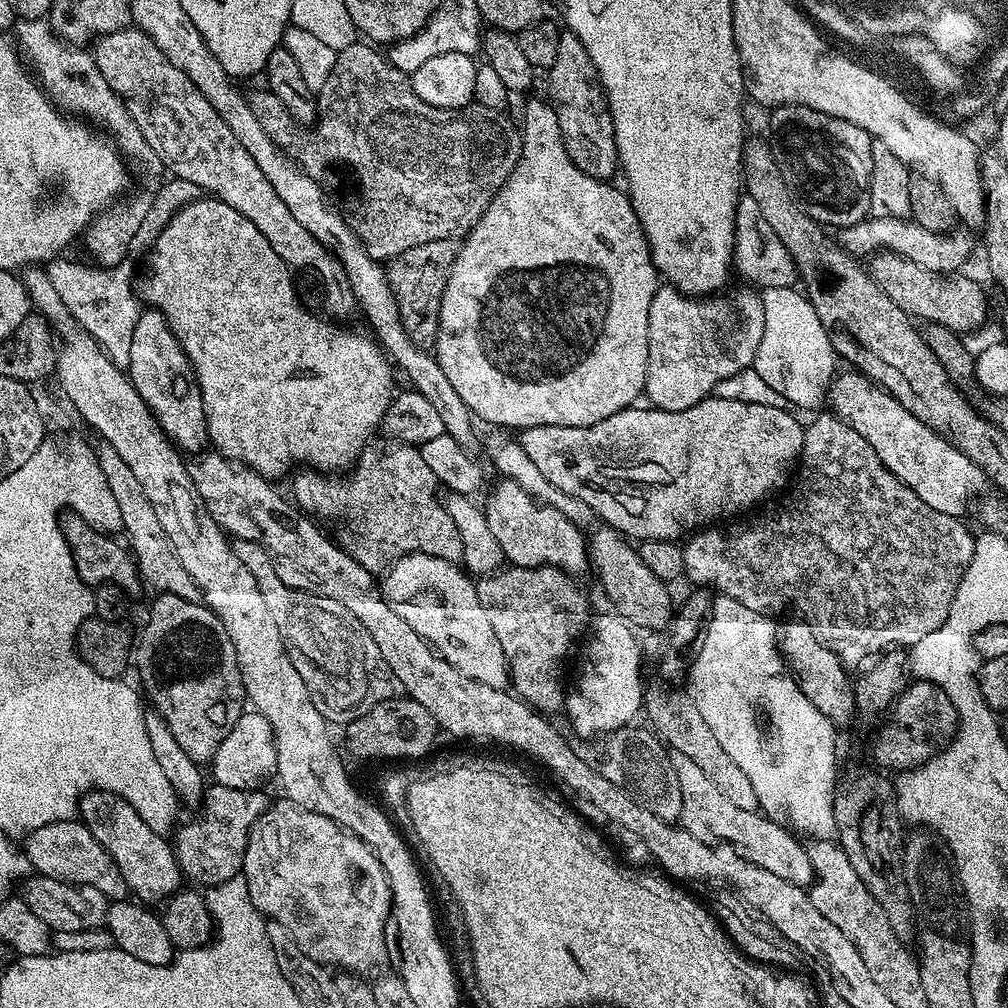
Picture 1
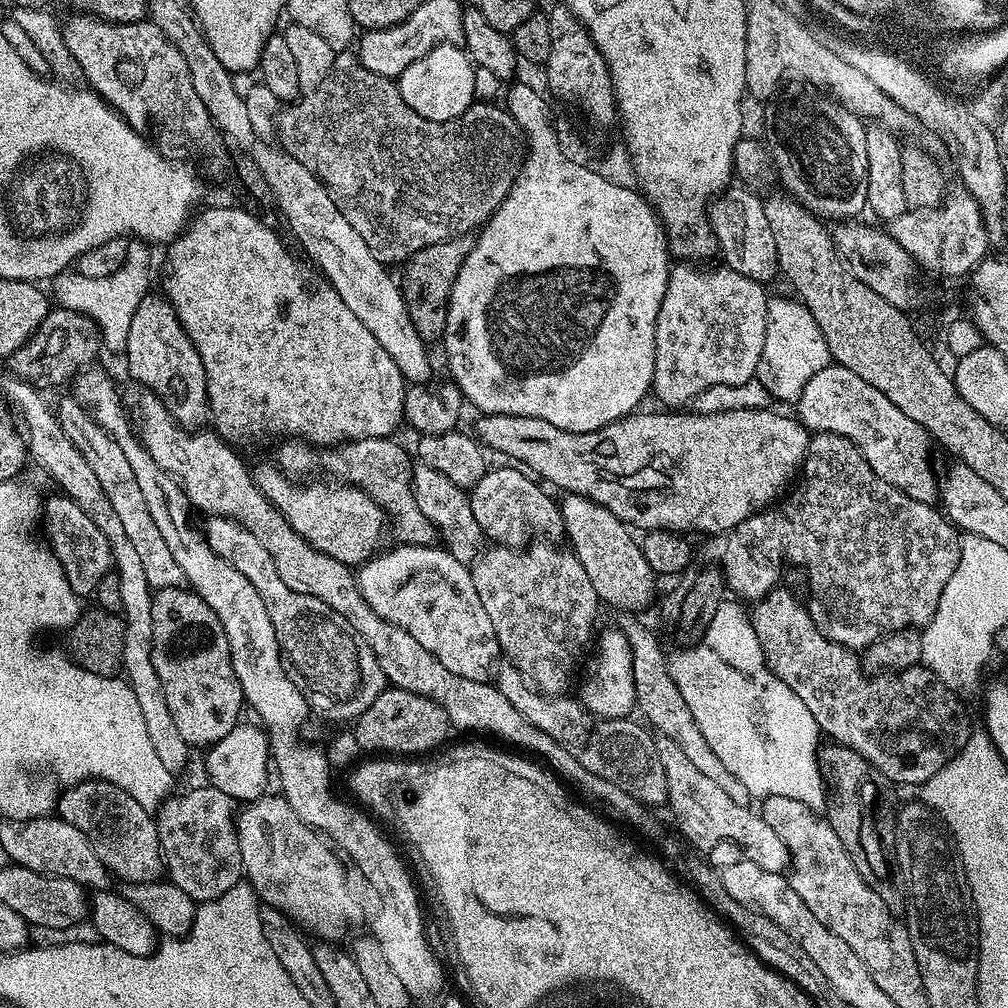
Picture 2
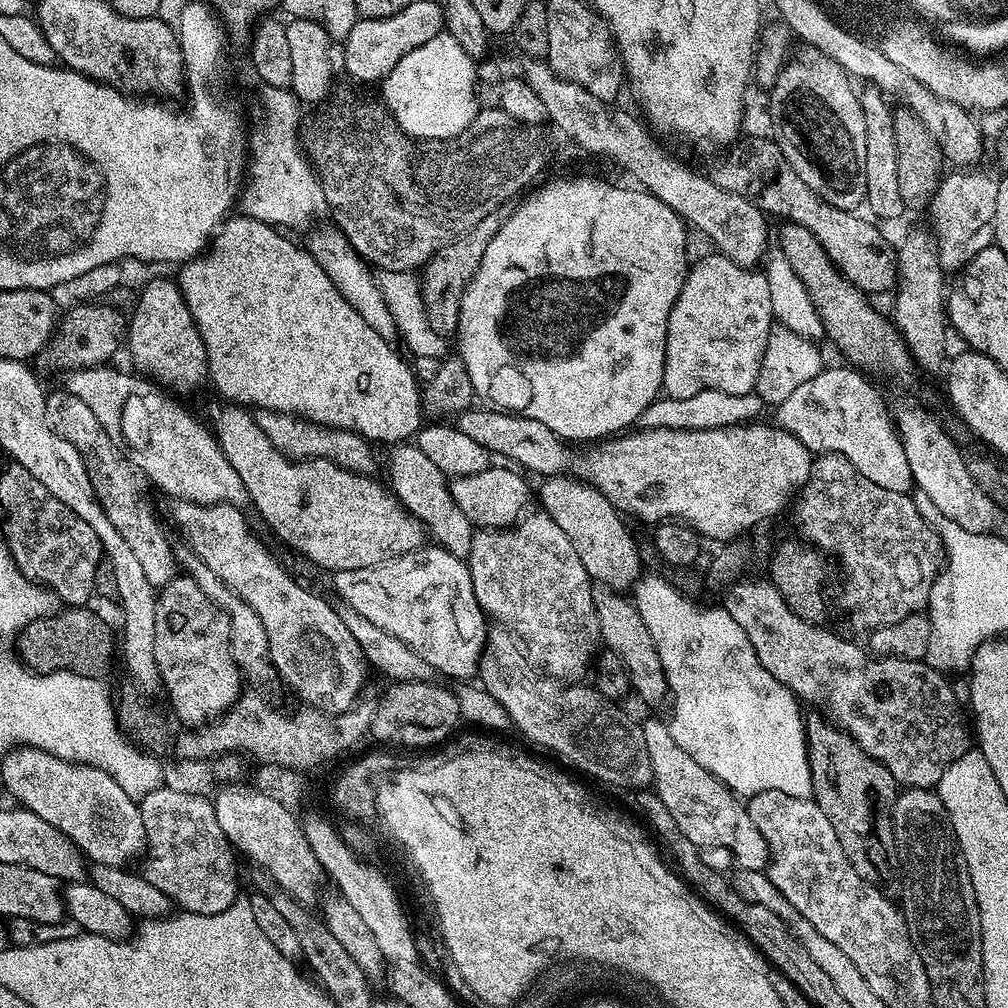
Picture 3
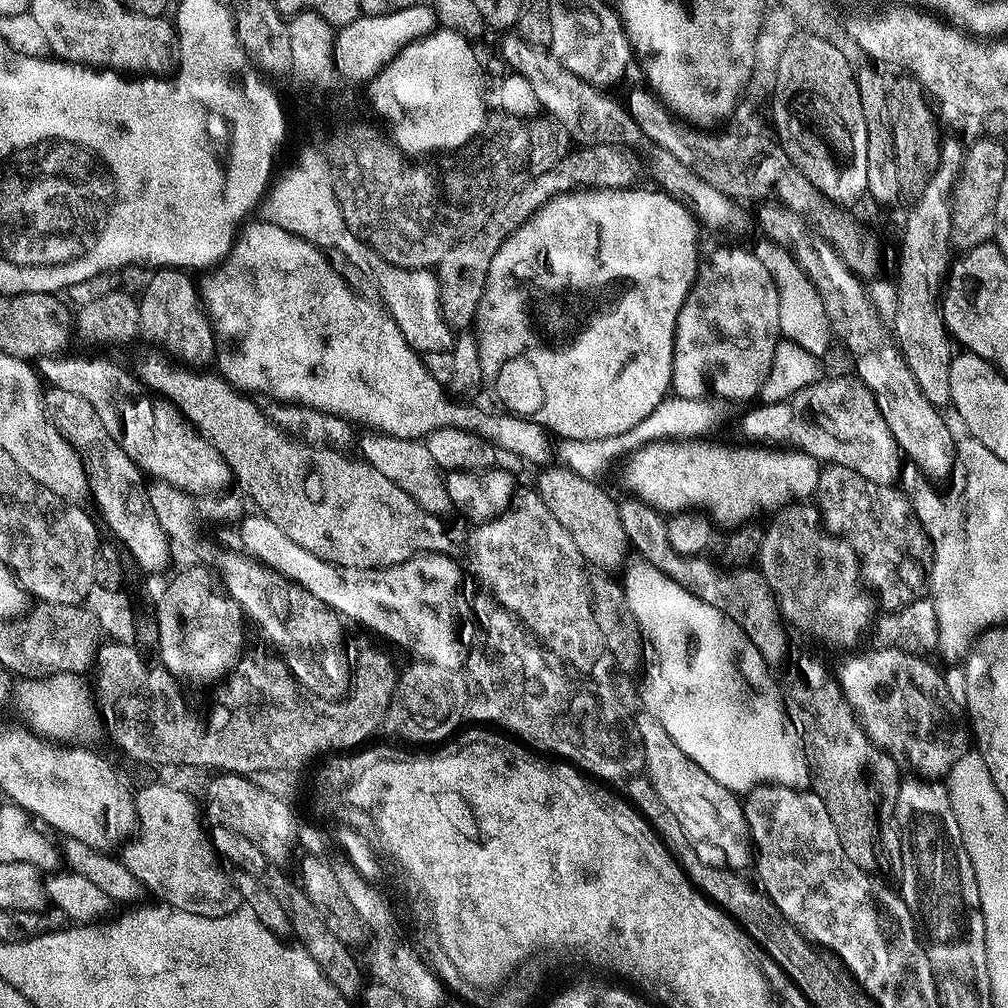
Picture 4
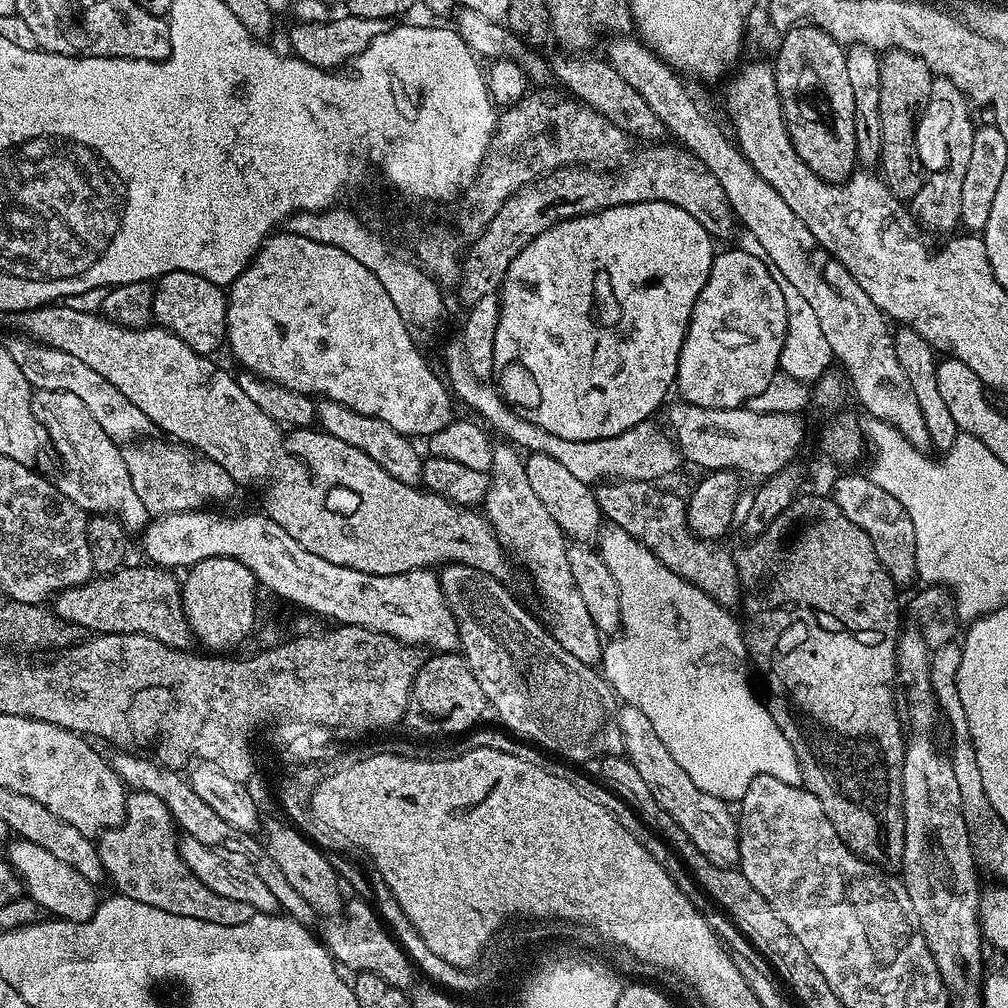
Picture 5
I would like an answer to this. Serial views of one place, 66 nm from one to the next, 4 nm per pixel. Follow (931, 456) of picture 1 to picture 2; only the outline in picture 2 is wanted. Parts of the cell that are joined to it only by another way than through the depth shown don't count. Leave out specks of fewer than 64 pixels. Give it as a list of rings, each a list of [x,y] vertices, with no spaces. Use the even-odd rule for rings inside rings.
[[[838,363],[824,367],[803,388],[796,407],[797,417],[807,430],[814,434],[826,432],[846,437],[888,485],[923,504],[937,501],[938,478],[936,480],[929,462],[932,440],[928,432],[854,370]]]

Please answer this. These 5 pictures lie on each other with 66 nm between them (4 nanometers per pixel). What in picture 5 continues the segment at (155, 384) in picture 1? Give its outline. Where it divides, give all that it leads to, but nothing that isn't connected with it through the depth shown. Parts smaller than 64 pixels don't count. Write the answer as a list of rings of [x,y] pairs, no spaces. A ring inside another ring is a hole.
[[[167,272],[155,281],[153,321],[159,327],[166,328],[190,350],[211,357],[225,343],[228,335],[228,302],[223,287],[198,274],[189,272]]]

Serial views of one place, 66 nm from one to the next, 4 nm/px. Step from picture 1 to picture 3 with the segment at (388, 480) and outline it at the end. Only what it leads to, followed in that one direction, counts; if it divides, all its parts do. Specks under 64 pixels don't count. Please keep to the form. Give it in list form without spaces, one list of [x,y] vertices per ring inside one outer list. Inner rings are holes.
[[[260,410],[255,413],[258,426],[278,446],[280,452],[292,458],[311,458],[321,456],[332,460],[338,466],[348,468],[351,472],[375,473],[376,456],[372,453],[373,445],[356,432],[345,432],[342,428],[328,428],[305,420],[302,416],[291,416],[288,412]]]

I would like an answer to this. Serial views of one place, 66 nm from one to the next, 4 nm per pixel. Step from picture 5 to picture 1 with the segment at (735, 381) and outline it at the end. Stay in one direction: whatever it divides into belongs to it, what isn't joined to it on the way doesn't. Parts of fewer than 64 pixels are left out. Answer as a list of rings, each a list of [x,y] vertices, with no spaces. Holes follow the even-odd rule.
[[[675,286],[657,287],[654,302],[650,302],[650,326],[648,327],[648,361],[643,395],[654,408],[681,412],[690,410],[707,396],[719,389],[721,382],[732,380],[739,372],[749,371],[758,354],[758,342],[762,342],[764,311],[760,292],[743,286],[729,296],[713,294],[693,298]]]

